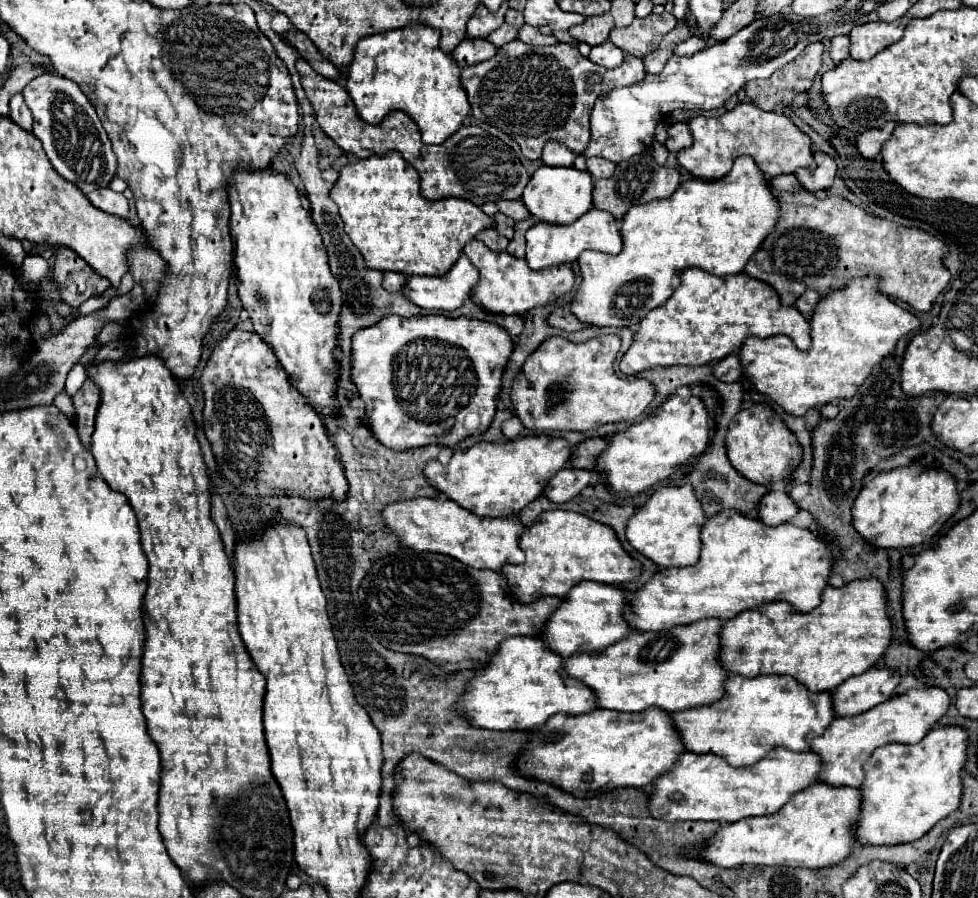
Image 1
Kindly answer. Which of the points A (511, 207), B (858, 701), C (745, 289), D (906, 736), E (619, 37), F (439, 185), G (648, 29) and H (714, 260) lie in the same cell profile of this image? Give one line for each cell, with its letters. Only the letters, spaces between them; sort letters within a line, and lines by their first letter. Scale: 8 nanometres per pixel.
A
B
C
D
E G
F
H

